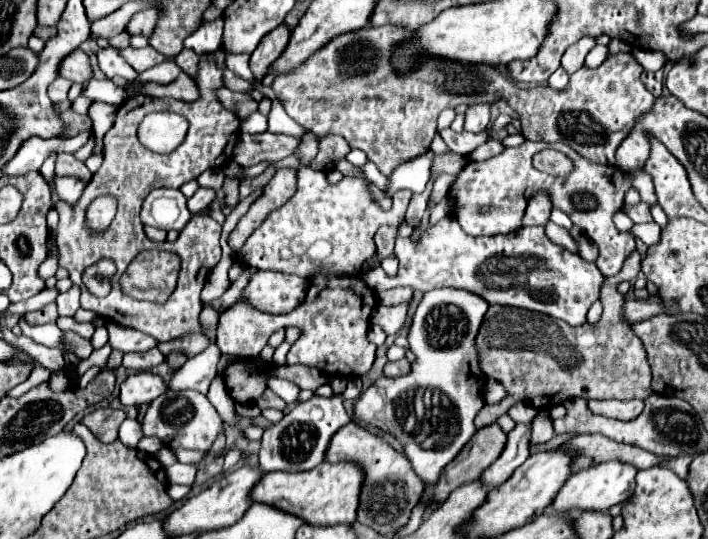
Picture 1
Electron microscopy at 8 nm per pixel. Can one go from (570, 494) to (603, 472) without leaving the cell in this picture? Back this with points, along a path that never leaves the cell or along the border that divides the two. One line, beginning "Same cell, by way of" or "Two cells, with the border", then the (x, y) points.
Same cell, by way of (580, 487)

